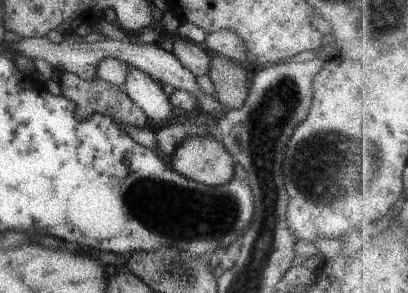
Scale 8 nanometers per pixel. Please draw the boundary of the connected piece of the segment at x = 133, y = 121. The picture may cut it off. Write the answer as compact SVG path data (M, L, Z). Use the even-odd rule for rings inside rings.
M66 71L63 73L59 85L61 87L61 95L75 103L77 109L75 114L79 120L87 120L93 113L99 113L110 116L126 126L141 128L150 123L150 119L148 119L144 111L128 97L123 87L115 86L98 77L94 77L89 83L86 80L80 79L78 75L70 74Z

